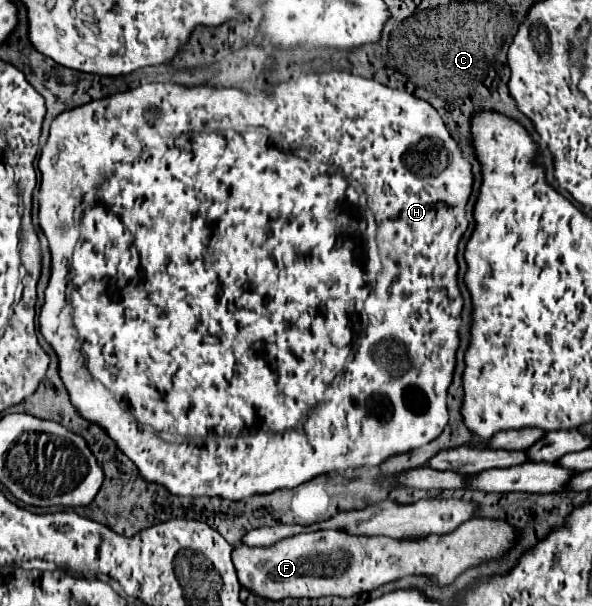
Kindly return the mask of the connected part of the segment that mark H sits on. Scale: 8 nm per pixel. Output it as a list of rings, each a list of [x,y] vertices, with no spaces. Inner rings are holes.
[[[331,71],[331,73],[317,73],[317,75],[299,75],[299,77],[295,77],[295,79],[289,79],[289,81],[287,81],[287,83],[279,83],[279,85],[277,85],[277,87],[273,87],[273,89],[265,89],[265,91],[259,91],[259,93],[255,93],[255,95],[249,95],[249,93],[243,93],[243,91],[239,91],[239,89],[233,89],[233,87],[229,87],[229,89],[219,89],[219,87],[213,87],[213,89],[211,89],[211,87],[203,87],[203,85],[201,85],[201,87],[191,87],[191,89],[189,89],[189,87],[181,87],[181,85],[167,85],[167,83],[151,83],[151,85],[143,85],[143,87],[137,87],[137,89],[133,89],[133,91],[125,91],[125,93],[115,93],[115,95],[111,95],[111,97],[105,97],[105,99],[97,99],[97,101],[91,101],[91,103],[87,103],[87,105],[81,105],[81,107],[77,107],[77,109],[69,109],[69,111],[65,111],[65,113],[61,113],[61,115],[57,115],[57,117],[55,117],[55,119],[53,119],[53,123],[51,123],[51,131],[49,131],[49,139],[47,139],[47,145],[45,145],[45,147],[43,147],[43,151],[41,151],[41,157],[39,157],[39,171],[41,171],[41,187],[39,187],[39,225],[41,225],[41,229],[43,229],[43,231],[45,231],[45,235],[47,235],[47,239],[49,239],[49,247],[51,247],[51,259],[53,259],[53,267],[51,267],[51,279],[49,279],[49,282],[48,282],[48,286],[47,286],[47,288],[46,288],[46,290],[45,290],[45,301],[44,301],[44,303],[43,303],[43,309],[41,309],[41,311],[40,311],[40,314],[39,314],[39,330],[40,330],[40,332],[41,332],[41,334],[42,334],[42,335],[43,335],[43,337],[44,337],[44,338],[45,338],[45,339],[47,339],[47,341],[49,341],[49,343],[51,343],[51,345],[53,345],[53,349],[55,349],[55,353],[57,353],[57,355],[59,355],[59,363],[61,363],[61,379],[63,379],[63,385],[65,385],[65,387],[71,387],[71,393],[69,393],[69,397],[71,397],[71,403],[73,403],[73,405],[75,405],[75,407],[77,407],[77,409],[79,409],[79,413],[81,413],[81,415],[83,415],[83,417],[85,417],[85,419],[87,419],[87,421],[93,421],[93,423],[97,423],[97,425],[101,425],[101,427],[103,427],[103,429],[105,429],[105,431],[107,431],[107,433],[109,433],[109,437],[111,437],[111,439],[115,439],[115,443],[117,443],[117,445],[119,445],[119,449],[121,449],[121,451],[125,451],[125,455],[127,455],[127,457],[131,457],[131,461],[135,461],[135,465],[137,465],[137,469],[139,469],[139,473],[141,473],[141,475],[143,475],[143,477],[145,477],[145,479],[147,479],[147,481],[151,481],[151,483],[159,483],[159,485],[165,485],[165,487],[167,487],[167,489],[169,489],[169,491],[171,491],[171,493],[173,493],[173,495],[195,495],[195,497],[199,497],[199,495],[209,495],[209,497],[215,497],[215,496],[219,496],[219,497],[223,497],[223,499],[233,499],[233,501],[239,501],[239,499],[247,499],[247,497],[251,497],[251,495],[255,495],[255,494],[269,494],[269,493],[271,493],[271,492],[273,492],[273,491],[275,491],[275,489],[293,489],[293,487],[297,487],[297,485],[301,485],[301,483],[305,483],[305,481],[309,481],[309,479],[313,479],[313,477],[317,477],[317,475],[321,475],[321,473],[329,473],[329,471],[335,471],[335,469],[349,469],[349,467],[361,467],[361,465],[379,465],[379,463],[381,463],[381,461],[385,461],[385,459],[387,459],[387,457],[391,457],[391,455],[395,455],[395,453],[405,453],[405,451],[411,451],[411,449],[415,449],[415,447],[421,447],[421,445],[425,445],[425,443],[429,443],[429,441],[433,441],[433,439],[435,439],[435,437],[439,437],[439,435],[441,435],[441,431],[443,431],[443,429],[445,429],[445,425],[447,425],[447,421],[449,421],[449,411],[447,411],[447,389],[449,389],[449,385],[451,385],[451,381],[453,381],[453,373],[455,373],[455,363],[457,363],[457,361],[455,361],[455,355],[457,355],[457,349],[459,349],[459,343],[461,343],[461,339],[459,339],[459,329],[461,329],[461,311],[463,311],[463,295],[461,295],[461,291],[459,291],[459,285],[457,285],[457,271],[459,271],[459,265],[457,265],[457,245],[459,245],[459,241],[461,241],[461,237],[463,237],[463,233],[465,233],[465,231],[467,231],[467,227],[469,227],[469,221],[467,221],[467,215],[465,215],[465,207],[467,207],[467,203],[469,203],[469,197],[471,197],[471,191],[473,191],[473,171],[471,171],[471,163],[469,163],[469,161],[467,161],[467,159],[465,159],[465,157],[463,157],[463,151],[461,151],[461,147],[459,147],[459,143],[457,143],[457,141],[455,141],[455,139],[453,139],[453,137],[451,137],[451,135],[449,135],[449,133],[447,133],[447,129],[445,129],[445,123],[443,123],[443,119],[441,119],[441,117],[439,117],[439,113],[437,113],[437,111],[435,111],[435,109],[433,109],[433,107],[431,107],[431,105],[429,105],[429,103],[427,103],[427,101],[421,101],[421,99],[415,99],[415,97],[411,97],[411,95],[407,95],[407,93],[403,93],[403,91],[399,91],[399,89],[389,89],[389,87],[385,87],[385,85],[381,85],[381,83],[377,83],[377,81],[373,81],[373,79],[363,79],[363,77],[357,77],[357,75],[351,75],[351,73],[347,73],[347,71]],[[347,177],[353,177],[353,179],[355,179],[355,180],[351,180],[351,179],[350,179],[350,180],[348,180],[348,182],[349,182],[349,185],[351,185],[351,186],[353,186],[353,187],[354,187],[354,188],[355,188],[355,189],[356,189],[356,190],[358,190],[358,192],[359,192],[359,198],[360,198],[360,200],[359,200],[359,205],[360,205],[360,206],[365,206],[365,212],[364,212],[364,218],[365,218],[365,220],[366,220],[366,222],[367,222],[367,228],[366,228],[366,231],[365,231],[365,221],[363,221],[363,217],[339,217],[339,211],[341,211],[341,209],[339,209],[339,207],[341,207],[341,203],[343,203],[343,201],[345,201],[345,199],[347,199],[347,187],[349,187],[349,185],[347,185]],[[75,213],[77,213],[77,217],[79,217],[79,229],[81,229],[81,237],[79,237],[79,229],[77,229],[77,227],[75,227]],[[363,243],[365,243],[365,245],[366,245],[366,264],[365,264],[365,266],[372,266],[372,267],[374,267],[374,269],[375,269],[375,268],[376,268],[376,266],[375,266],[375,263],[378,263],[378,262],[379,262],[379,261],[380,261],[380,258],[381,258],[381,265],[383,265],[383,267],[381,267],[381,273],[379,273],[379,277],[377,277],[377,285],[375,285],[375,289],[373,289],[373,295],[371,295],[371,297],[373,297],[373,299],[371,299],[371,321],[369,321],[369,317],[367,317],[367,315],[363,315],[363,301],[365,301],[365,299],[367,299],[367,295],[369,295],[369,291],[367,291],[367,289],[369,289],[369,287],[367,287],[367,275],[365,275],[365,271],[363,271],[363,255],[365,255],[365,245],[363,245]],[[69,261],[71,261],[71,267],[73,267],[73,279],[71,279],[71,283],[73,283],[73,285],[71,285],[71,303],[73,303],[73,307],[71,307],[71,305],[69,305],[69,297],[67,297],[67,283],[69,283]]]

